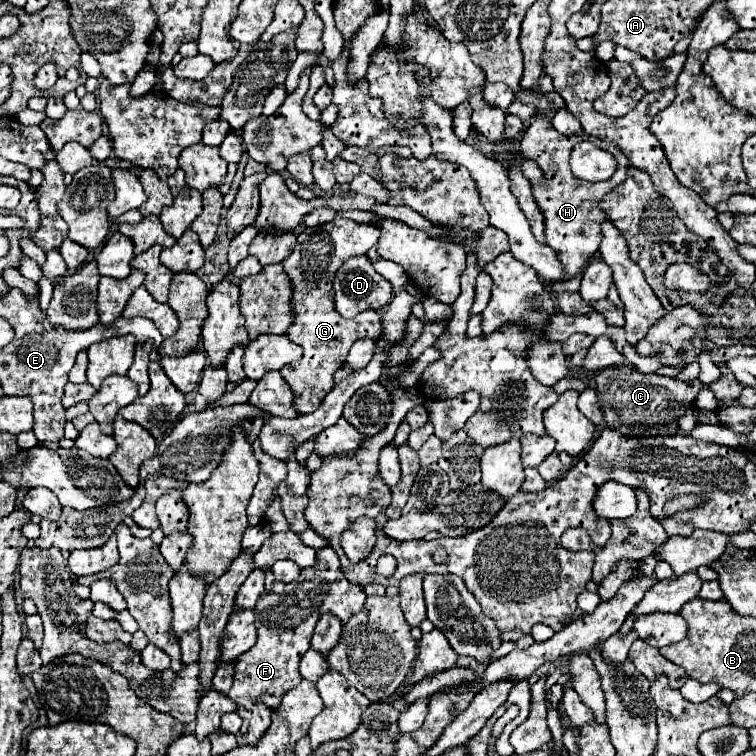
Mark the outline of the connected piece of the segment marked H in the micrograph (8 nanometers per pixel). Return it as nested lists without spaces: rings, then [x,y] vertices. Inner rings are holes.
[[[534,116],[530,120],[530,126],[526,128],[524,138],[520,140],[520,152],[526,158],[536,160],[538,166],[542,168],[544,176],[546,176],[546,184],[540,184],[540,186],[532,188],[534,198],[536,198],[536,202],[538,202],[542,214],[544,214],[546,244],[550,248],[554,248],[558,260],[562,262],[564,274],[568,278],[574,278],[576,274],[582,272],[582,268],[588,264],[588,260],[596,254],[596,250],[600,246],[600,240],[602,240],[600,222],[606,216],[604,216],[602,208],[598,208],[598,202],[602,200],[604,194],[608,194],[614,186],[618,186],[624,180],[630,162],[618,148],[612,148],[612,146],[604,144],[602,140],[598,140],[594,136],[580,134],[580,136],[560,136],[558,138],[558,132],[550,124],[550,120],[544,118],[544,116]],[[582,140],[588,140],[588,142],[600,146],[600,148],[606,148],[606,150],[616,150],[618,170],[616,170],[616,174],[610,180],[586,182],[586,180],[574,178],[574,174],[570,170],[570,162],[568,162],[570,160],[570,150],[572,150],[572,146],[576,146]]]

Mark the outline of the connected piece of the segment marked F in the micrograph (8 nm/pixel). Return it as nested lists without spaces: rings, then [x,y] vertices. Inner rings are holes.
[[[330,546],[316,550],[316,564],[304,568],[298,580],[288,582],[284,594],[264,592],[258,598],[254,606],[258,642],[248,652],[236,658],[234,684],[228,692],[228,698],[246,710],[252,708],[252,702],[256,700],[262,700],[268,708],[276,710],[284,692],[288,692],[302,680],[298,672],[298,662],[304,652],[310,650],[310,638],[316,620],[324,612],[332,612],[336,618],[340,618],[342,624],[346,624],[352,614],[360,612],[364,602],[364,590],[344,578],[336,552]]]

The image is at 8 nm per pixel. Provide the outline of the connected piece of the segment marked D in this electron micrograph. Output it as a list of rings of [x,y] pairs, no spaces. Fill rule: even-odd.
[[[356,256],[336,272],[334,294],[336,310],[354,318],[364,310],[382,310],[392,300],[392,284],[372,268],[368,256]]]

